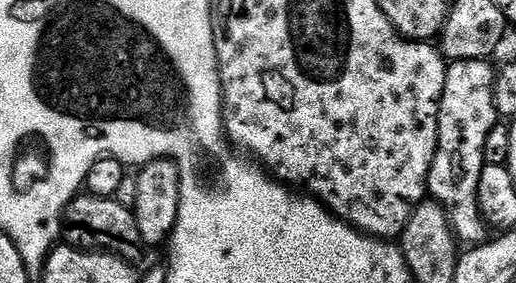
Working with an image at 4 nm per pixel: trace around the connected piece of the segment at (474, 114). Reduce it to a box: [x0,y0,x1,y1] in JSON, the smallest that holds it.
[428,58,499,248]

